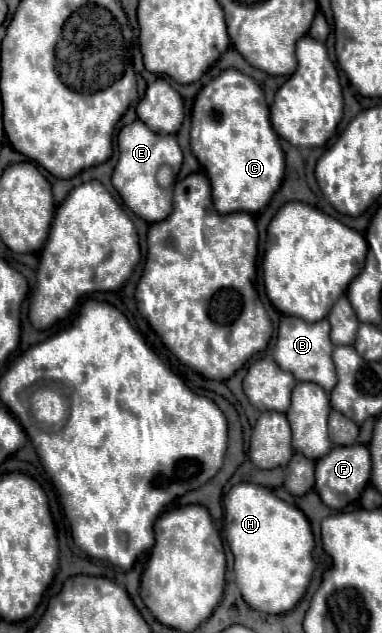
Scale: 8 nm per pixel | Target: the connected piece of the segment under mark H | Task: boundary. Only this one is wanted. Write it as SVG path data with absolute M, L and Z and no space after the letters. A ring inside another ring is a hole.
M253 482L235 484L223 506L225 538L235 558L235 582L243 600L265 614L289 612L307 592L315 572L315 538L305 514Z

